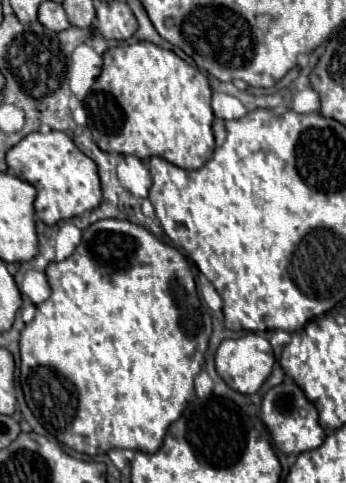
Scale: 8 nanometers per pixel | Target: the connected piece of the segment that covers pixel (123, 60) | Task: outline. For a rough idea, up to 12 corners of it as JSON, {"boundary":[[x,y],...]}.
{"boundary":[[115,46],[83,100],[103,152],[183,170],[213,154],[203,72]]}

